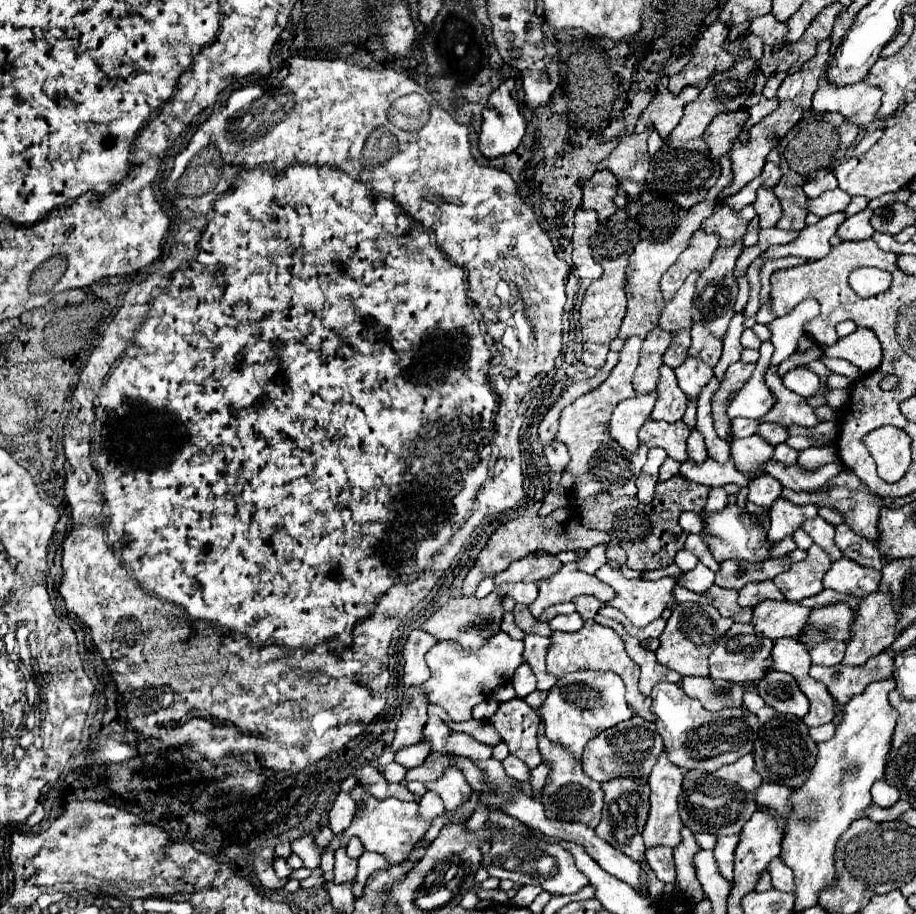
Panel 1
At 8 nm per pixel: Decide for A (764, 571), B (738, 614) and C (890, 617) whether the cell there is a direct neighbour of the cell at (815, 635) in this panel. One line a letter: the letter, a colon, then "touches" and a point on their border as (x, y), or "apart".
A: apart
B: apart
C: touches (851, 626)

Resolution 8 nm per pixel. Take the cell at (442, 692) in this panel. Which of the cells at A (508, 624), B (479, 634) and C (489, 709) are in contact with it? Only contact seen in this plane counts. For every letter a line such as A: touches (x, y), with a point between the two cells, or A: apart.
A: touches (510, 636)
B: touches (466, 648)
C: touches (478, 704)

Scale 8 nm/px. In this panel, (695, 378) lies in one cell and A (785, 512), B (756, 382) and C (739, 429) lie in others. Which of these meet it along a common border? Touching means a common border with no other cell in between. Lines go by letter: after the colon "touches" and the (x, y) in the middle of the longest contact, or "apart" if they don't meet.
A: apart
B: apart
C: apart

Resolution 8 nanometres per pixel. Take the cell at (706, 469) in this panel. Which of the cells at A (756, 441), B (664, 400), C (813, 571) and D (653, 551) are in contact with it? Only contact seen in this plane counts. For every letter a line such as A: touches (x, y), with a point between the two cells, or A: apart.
A: touches (738, 468)
B: apart
C: apart
D: touches (694, 481)

